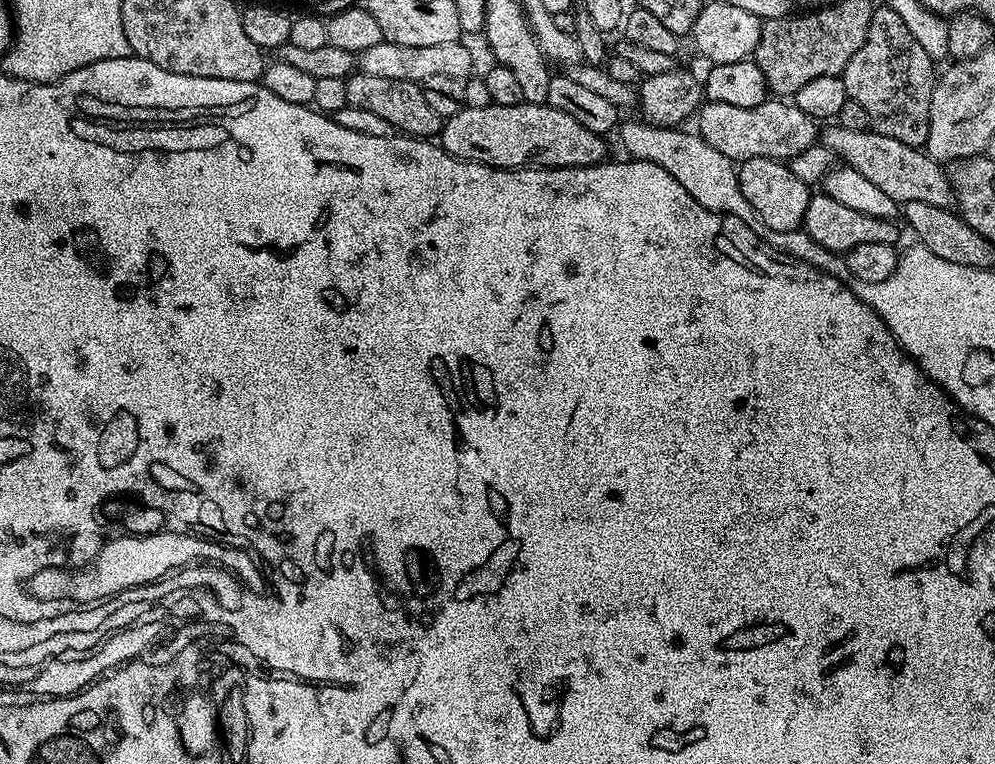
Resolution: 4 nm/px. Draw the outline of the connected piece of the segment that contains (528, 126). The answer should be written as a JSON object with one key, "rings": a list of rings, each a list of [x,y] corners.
{"rings":[[[491,103],[477,108],[463,108],[458,114],[447,117],[438,133],[438,143],[445,152],[457,160],[469,160],[491,168],[581,168],[601,163],[609,155],[605,137],[594,130],[586,130],[582,122],[554,110],[546,104],[519,104],[498,106]]]}

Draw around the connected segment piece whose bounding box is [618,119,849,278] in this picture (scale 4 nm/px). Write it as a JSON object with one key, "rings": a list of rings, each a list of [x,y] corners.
{"rings":[[[628,120],[625,124],[623,121],[618,128],[620,140],[624,143],[625,150],[628,151],[625,153],[631,159],[645,160],[662,166],[678,180],[679,185],[686,190],[686,194],[690,194],[690,198],[694,198],[694,202],[698,202],[698,206],[711,212],[721,212],[724,216],[738,217],[740,221],[746,222],[752,227],[772,249],[778,250],[784,256],[804,261],[832,276],[849,277],[847,259],[841,253],[826,250],[805,229],[770,230],[765,223],[762,223],[754,214],[750,202],[746,202],[746,198],[742,198],[740,184],[735,180],[738,171],[737,165],[730,158],[726,158],[726,154],[714,150],[714,146],[710,146],[710,142],[703,140],[695,131],[683,132],[685,129],[680,126],[659,128],[657,124],[636,120]]]}

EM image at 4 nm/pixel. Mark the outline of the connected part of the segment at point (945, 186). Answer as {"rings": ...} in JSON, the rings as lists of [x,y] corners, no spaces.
{"rings":[[[838,122],[827,125],[828,128],[819,133],[819,143],[832,151],[833,157],[840,156],[847,167],[858,170],[868,181],[874,182],[878,190],[882,190],[890,198],[902,206],[906,202],[930,202],[930,206],[952,208],[952,181],[949,173],[944,172],[939,163],[928,155],[927,151],[912,148],[906,142],[897,142],[894,138],[886,138],[874,131],[846,130]]]}

